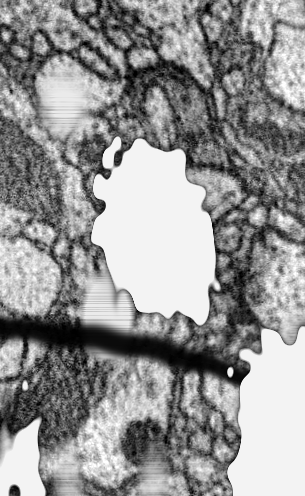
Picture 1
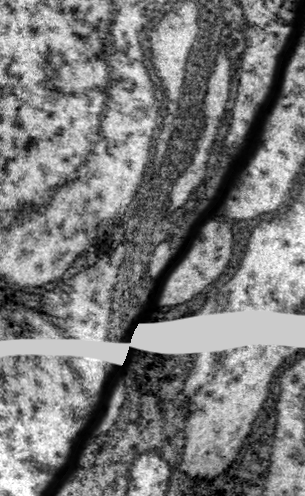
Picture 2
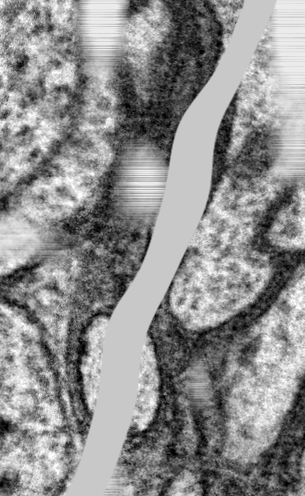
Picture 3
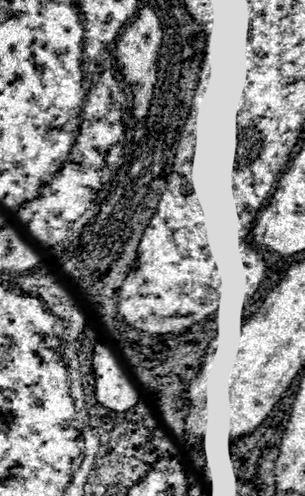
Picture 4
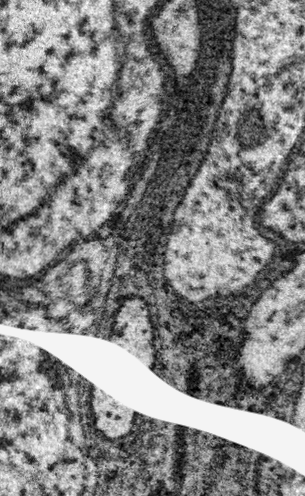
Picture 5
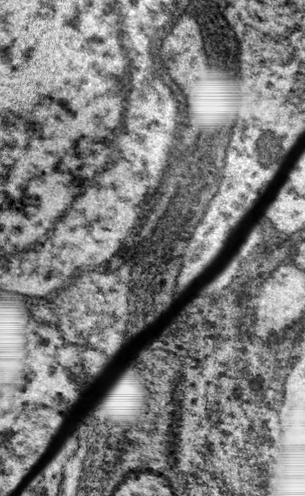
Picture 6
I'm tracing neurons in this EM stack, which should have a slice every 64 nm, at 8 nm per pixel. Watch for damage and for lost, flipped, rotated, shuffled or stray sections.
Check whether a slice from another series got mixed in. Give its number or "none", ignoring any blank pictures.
1

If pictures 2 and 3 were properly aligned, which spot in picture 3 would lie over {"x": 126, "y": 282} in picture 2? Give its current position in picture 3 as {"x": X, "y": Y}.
{"x": 87, "y": 274}

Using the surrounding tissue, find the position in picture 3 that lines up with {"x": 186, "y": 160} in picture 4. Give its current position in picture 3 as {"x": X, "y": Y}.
{"x": 237, "y": 162}

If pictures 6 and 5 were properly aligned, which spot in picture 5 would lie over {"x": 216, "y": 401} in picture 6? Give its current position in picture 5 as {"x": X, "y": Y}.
{"x": 232, "y": 395}

